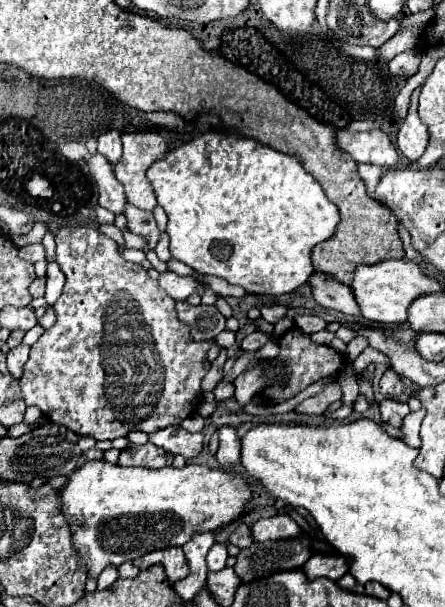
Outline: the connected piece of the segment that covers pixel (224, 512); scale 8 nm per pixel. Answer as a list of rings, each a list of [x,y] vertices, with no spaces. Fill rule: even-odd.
[[[90,460],[82,468],[68,476],[68,482],[58,488],[58,498],[62,502],[62,514],[66,516],[72,530],[72,548],[78,554],[80,568],[86,570],[88,578],[98,578],[108,566],[120,566],[122,562],[140,558],[154,550],[164,550],[170,546],[182,546],[190,534],[204,530],[218,530],[234,522],[244,504],[250,498],[248,484],[222,468],[208,468],[200,464],[184,468],[124,468],[110,464],[106,460]]]

